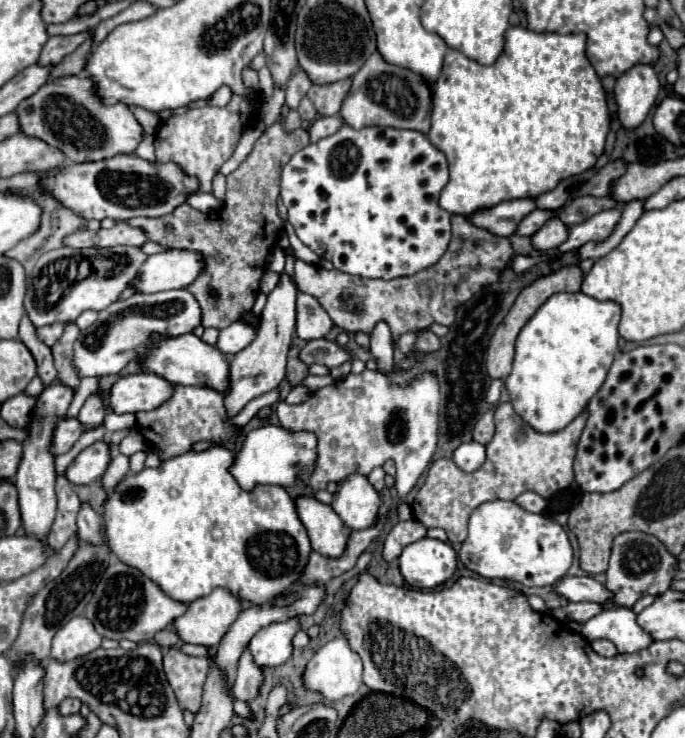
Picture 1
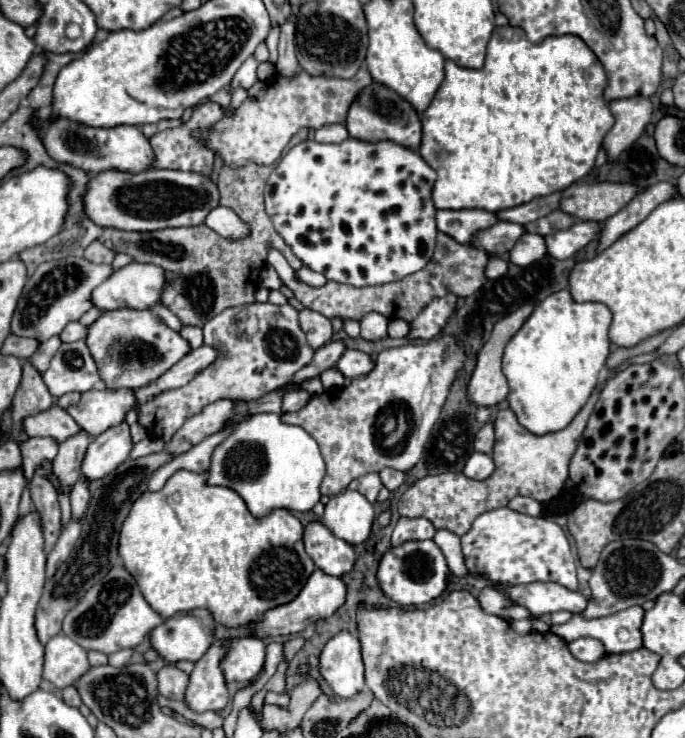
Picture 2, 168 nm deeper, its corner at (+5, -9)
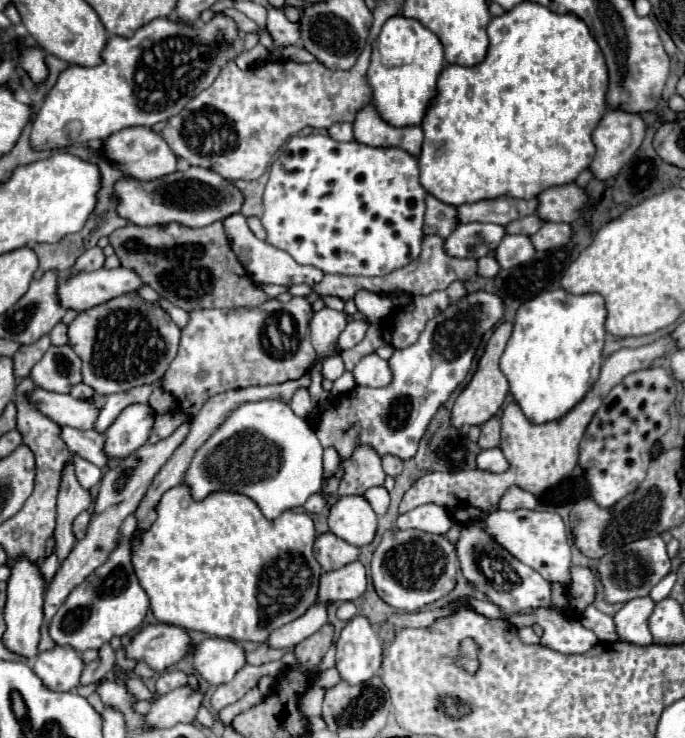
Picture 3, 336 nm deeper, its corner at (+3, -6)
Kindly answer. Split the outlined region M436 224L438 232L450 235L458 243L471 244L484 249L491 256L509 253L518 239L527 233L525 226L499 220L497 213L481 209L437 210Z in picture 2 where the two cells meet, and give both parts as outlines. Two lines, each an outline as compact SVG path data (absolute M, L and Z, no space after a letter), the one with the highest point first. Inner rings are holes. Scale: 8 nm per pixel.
M481 209L437 210L438 232L446 233L458 243L471 244L476 234L499 222L497 213Z
M499 220L476 234L471 245L484 249L491 256L501 256L509 253L524 233L527 233L525 226Z

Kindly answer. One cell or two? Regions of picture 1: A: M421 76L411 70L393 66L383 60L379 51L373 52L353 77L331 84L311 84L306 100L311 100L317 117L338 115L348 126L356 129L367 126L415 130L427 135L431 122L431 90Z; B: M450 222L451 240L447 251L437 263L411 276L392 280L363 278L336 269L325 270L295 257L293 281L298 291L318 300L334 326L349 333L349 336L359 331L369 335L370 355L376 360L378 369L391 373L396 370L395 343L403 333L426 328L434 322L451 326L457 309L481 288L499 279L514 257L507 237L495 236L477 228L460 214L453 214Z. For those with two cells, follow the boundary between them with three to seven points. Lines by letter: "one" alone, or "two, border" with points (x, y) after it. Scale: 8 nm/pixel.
A: two, border (352, 77), (349, 90), (342, 101), (339, 115)
B: two, border (368, 334), (380, 320), (383, 320), (387, 324), (391, 332), (391, 338), (395, 342)

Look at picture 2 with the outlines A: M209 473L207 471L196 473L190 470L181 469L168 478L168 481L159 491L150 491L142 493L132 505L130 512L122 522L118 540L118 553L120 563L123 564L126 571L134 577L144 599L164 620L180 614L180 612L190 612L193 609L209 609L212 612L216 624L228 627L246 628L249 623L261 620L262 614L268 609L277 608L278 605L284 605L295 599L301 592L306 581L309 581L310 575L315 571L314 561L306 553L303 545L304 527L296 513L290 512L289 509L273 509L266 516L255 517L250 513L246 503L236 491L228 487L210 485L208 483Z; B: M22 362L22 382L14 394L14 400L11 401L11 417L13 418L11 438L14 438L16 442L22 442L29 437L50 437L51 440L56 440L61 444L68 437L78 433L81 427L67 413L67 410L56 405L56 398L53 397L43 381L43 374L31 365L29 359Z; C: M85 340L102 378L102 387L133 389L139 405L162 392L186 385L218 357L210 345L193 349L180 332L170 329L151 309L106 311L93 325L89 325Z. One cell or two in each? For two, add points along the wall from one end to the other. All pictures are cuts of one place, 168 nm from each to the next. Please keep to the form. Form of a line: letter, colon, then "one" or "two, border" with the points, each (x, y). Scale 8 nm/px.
A: one
B: two, border (55, 405), (49, 406), (35, 414), (30, 414), (21, 422), (21, 428), (29, 436)
C: two, border (192, 347), (150, 384), (135, 390)

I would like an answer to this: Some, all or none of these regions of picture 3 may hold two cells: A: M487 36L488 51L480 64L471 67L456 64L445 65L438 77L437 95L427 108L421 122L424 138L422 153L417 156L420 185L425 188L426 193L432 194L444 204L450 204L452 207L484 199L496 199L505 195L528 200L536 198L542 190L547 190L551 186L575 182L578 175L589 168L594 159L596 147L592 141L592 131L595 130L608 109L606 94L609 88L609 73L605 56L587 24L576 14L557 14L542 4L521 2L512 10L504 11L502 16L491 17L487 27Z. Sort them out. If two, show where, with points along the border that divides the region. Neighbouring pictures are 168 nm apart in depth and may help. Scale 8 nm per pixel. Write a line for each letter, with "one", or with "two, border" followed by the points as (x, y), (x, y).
A: one

